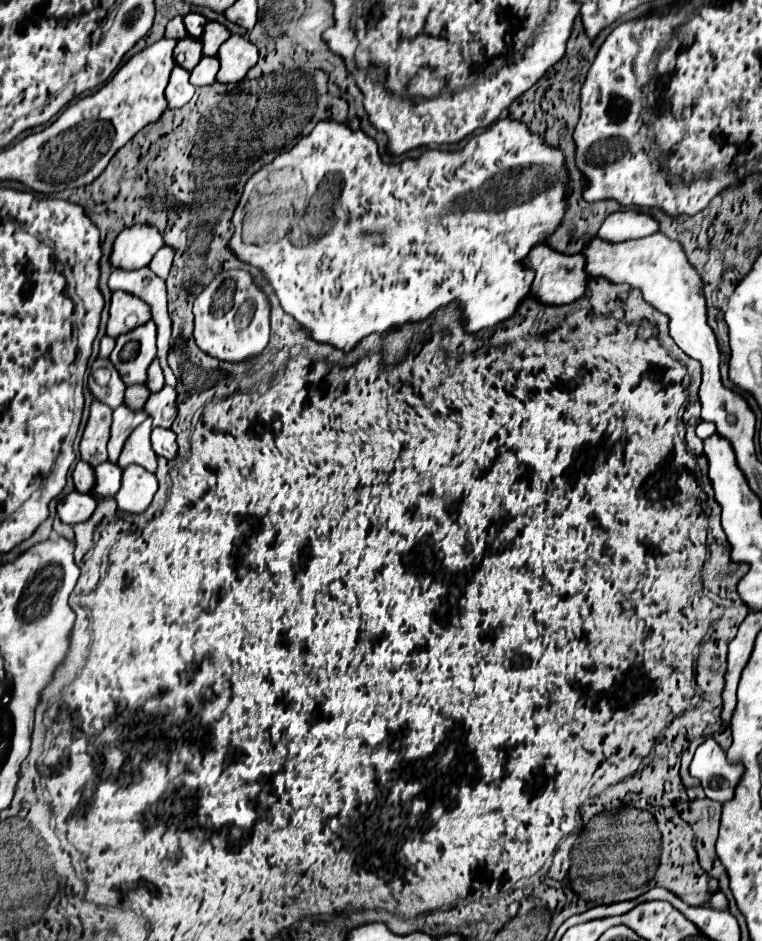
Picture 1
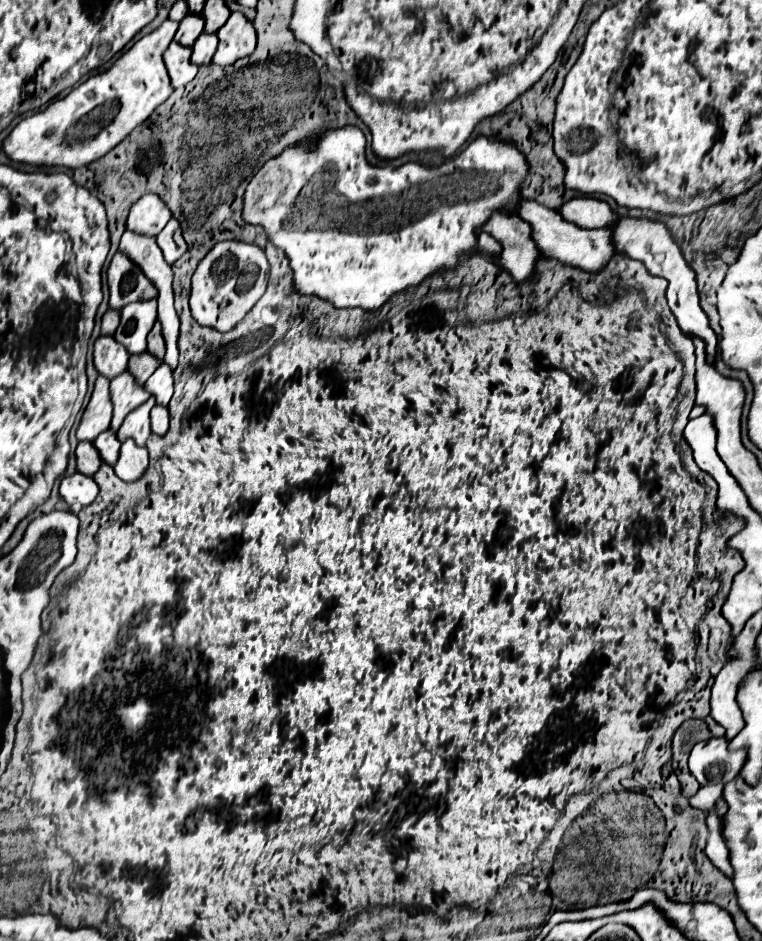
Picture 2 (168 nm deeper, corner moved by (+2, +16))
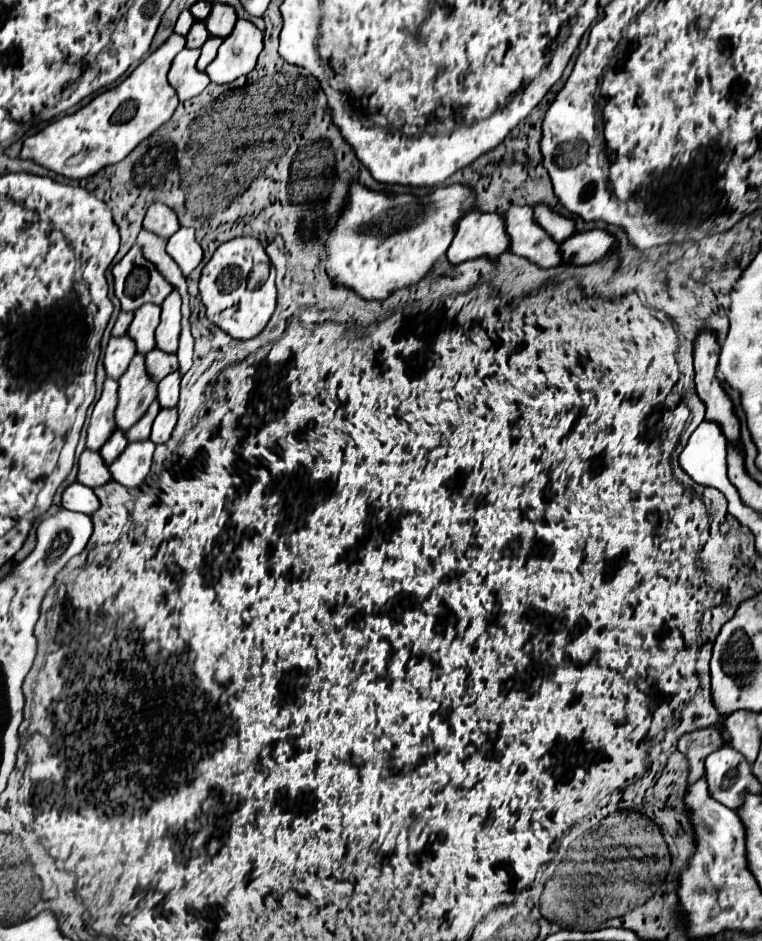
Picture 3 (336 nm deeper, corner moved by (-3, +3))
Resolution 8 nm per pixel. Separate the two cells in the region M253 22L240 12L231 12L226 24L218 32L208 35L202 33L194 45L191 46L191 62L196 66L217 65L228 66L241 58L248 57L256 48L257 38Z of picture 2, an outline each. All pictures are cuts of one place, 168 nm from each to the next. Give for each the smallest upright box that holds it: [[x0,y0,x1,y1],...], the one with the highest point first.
[[212,12,257,66],[191,33,219,66]]

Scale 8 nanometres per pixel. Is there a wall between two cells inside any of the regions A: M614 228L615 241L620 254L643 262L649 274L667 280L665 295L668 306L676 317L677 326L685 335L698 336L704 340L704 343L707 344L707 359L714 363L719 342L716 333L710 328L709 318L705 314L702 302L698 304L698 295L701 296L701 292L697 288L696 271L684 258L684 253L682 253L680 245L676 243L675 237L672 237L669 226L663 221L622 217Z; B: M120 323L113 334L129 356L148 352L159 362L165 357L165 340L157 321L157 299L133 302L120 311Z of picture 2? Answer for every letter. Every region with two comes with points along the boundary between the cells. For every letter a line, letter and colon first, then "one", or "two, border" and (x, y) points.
A: one
B: two, border (157, 321), (146, 336), (147, 350)

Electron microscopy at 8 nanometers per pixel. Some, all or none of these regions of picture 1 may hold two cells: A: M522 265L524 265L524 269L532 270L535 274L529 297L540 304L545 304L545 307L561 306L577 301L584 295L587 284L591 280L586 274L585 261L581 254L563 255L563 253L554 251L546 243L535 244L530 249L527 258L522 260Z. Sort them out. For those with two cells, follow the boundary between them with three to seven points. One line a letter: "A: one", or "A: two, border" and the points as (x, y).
A: one

